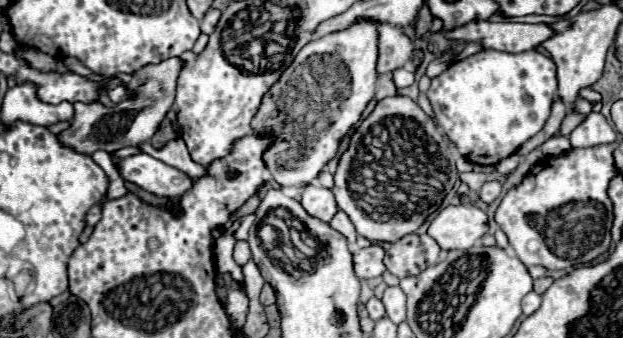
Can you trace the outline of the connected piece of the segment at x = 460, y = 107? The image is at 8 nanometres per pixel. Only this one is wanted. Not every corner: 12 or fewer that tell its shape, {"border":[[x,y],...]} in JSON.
{"border":[[494,48],[450,64],[428,100],[474,164],[542,130],[556,64]]}

